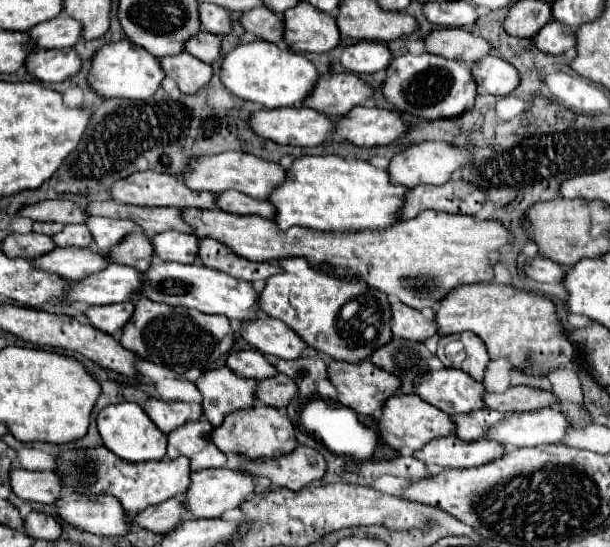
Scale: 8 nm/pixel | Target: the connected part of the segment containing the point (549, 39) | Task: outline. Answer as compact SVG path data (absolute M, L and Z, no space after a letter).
M550 20L532 40L542 52L564 54L576 46L576 30L558 20Z

